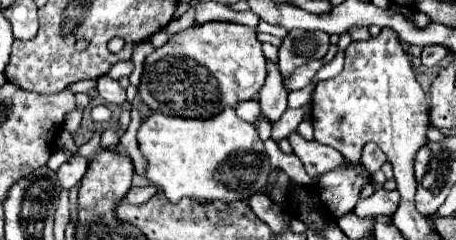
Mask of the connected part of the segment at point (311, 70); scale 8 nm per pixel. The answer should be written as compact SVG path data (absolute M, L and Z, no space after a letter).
M313 59L311 63L305 63L305 65L297 67L295 73L291 75L291 79L285 81L285 87L287 87L287 89L303 89L303 87L315 77L315 73L317 73L323 65L325 65L323 59Z

